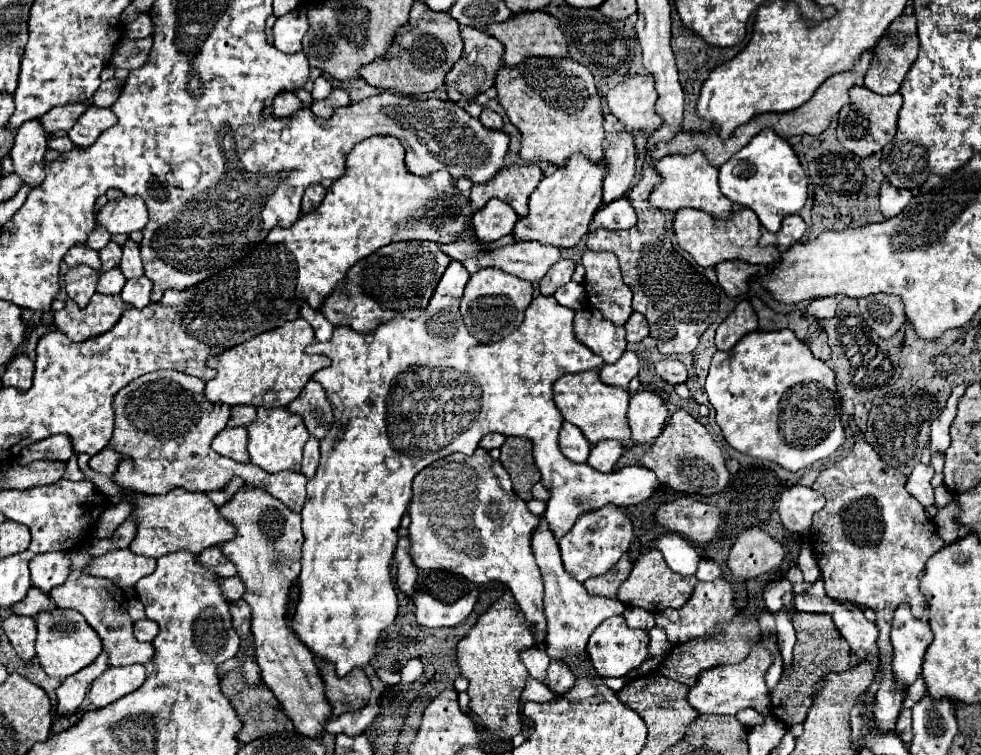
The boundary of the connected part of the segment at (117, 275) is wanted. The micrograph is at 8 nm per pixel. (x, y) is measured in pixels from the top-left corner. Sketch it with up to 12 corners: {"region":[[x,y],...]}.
{"region":[[118,268],[100,274],[100,294],[120,294],[126,278]]}

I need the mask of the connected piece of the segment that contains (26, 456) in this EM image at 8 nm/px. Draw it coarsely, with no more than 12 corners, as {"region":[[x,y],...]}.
{"region":[[56,434],[32,442],[22,450],[20,462],[68,460],[76,452],[70,436]]}

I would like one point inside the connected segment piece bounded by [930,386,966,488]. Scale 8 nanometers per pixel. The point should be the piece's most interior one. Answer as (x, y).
(940, 436)

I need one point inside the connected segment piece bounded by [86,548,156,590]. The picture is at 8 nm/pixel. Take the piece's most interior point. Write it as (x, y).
(122, 567)

